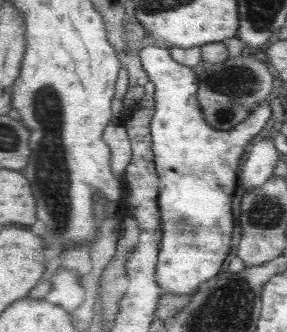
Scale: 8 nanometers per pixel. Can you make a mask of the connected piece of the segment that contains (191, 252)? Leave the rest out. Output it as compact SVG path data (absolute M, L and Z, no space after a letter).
M146 46L137 54L155 85L150 134L160 179L157 203L162 227L156 280L165 294L193 294L203 282L220 273L221 265L231 251L234 224L231 201L238 180L240 157L271 118L271 106L262 101L233 129L215 129L205 123L197 99L198 75L192 68L177 63L168 48Z

